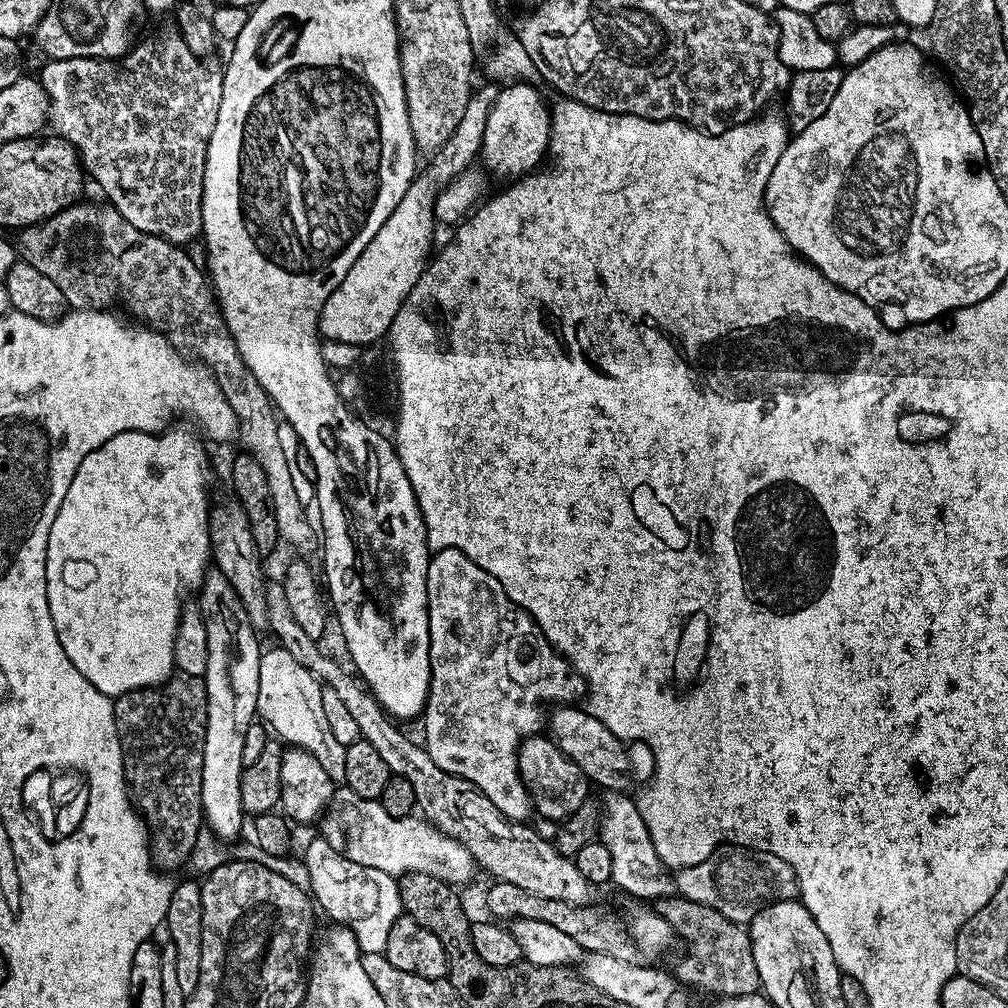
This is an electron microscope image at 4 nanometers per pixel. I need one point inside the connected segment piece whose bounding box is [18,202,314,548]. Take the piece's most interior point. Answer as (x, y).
(89, 251)

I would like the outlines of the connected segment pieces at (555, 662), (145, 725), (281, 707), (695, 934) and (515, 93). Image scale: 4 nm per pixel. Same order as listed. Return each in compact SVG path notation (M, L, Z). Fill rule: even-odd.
M444 548L440 552L432 552L428 562L428 573L426 574L426 594L428 595L428 629L430 630L430 646L428 653L430 654L430 686L428 687L428 701L424 703L422 713L422 721L424 720L424 740L423 747L427 748L430 758L442 770L446 770L450 774L454 774L458 778L468 780L482 794L486 794L486 798L490 798L490 802L494 802L494 806L498 806L498 810L508 820L517 822L527 821L528 815L533 815L532 795L525 790L523 782L520 780L520 771L516 769L516 751L520 748L520 743L527 736L537 735L545 727L546 724L546 707L547 706L568 706L585 695L586 685L584 679L572 671L571 664L556 651L556 647L542 634L542 630L533 620L530 613L518 607L513 600L506 594L506 590L502 590L502 582L498 582L498 578L494 578L494 574L486 574L486 570L482 570L482 566L478 566L474 562L470 562L470 558L466 558L466 554L462 554L462 550L457 548Z
M173 674L163 684L139 688L115 697L112 705L116 733L124 755L128 791L150 833L150 851L155 867L160 870L179 869L181 865L178 858L191 857L196 851L196 840L202 834L205 819L200 795L202 794L202 762L204 761L206 718L208 717L207 705L204 677L183 674Z
M273 646L268 652L265 651L260 658L258 666L258 706L256 707L256 715L271 731L277 732L281 736L281 741L286 740L287 745L297 748L304 748L318 760L319 765L326 770L326 774L330 776L336 786L344 784L346 778L346 746L342 742L338 742L338 738L334 738L333 732L330 731L330 725L326 722L326 713L322 711L322 684L317 680L316 675L310 670L306 670L306 666L302 666L302 662L297 662L291 654L289 654L281 646Z
M679 894L659 901L658 912L666 922L670 922L677 937L688 943L688 957L674 969L681 984L713 992L716 998L742 996L760 988L758 966L754 966L752 937L745 925L730 922L730 918L722 918L718 910L685 900Z
M512 82L497 91L486 118L486 134L482 134L479 155L479 159L484 160L483 167L493 177L523 178L539 165L536 163L540 159L545 159L548 139L552 136L552 114L549 101L544 101L543 94L532 86L528 82Z

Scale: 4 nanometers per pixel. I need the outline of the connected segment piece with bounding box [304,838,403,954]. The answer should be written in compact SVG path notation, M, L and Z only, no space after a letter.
M323 838L312 840L304 848L304 866L308 874L311 890L315 903L334 920L335 923L344 923L350 928L358 942L362 954L384 952L386 941L389 938L390 928L397 918L403 913L399 881L382 870L375 870L370 866L352 862L340 853L330 842Z

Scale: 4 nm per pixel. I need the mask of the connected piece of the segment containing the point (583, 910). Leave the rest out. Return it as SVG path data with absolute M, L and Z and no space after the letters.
M492 882L488 893L484 896L484 904L488 907L487 915L500 922L516 919L540 919L547 925L553 925L555 929L570 934L570 937L578 942L585 953L605 952L614 958L625 958L629 955L630 937L622 927L621 921L619 924L610 913L603 912L600 908L538 898L538 894L526 894L526 890L522 890L510 882Z

